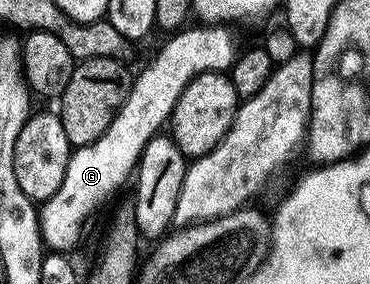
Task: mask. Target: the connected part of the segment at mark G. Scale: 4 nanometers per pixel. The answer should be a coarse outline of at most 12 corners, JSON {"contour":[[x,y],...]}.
{"contour":[[221,25],[176,30],[134,76],[109,129],[72,150],[39,231],[71,253],[87,218],[132,178],[181,93],[230,72]]}

